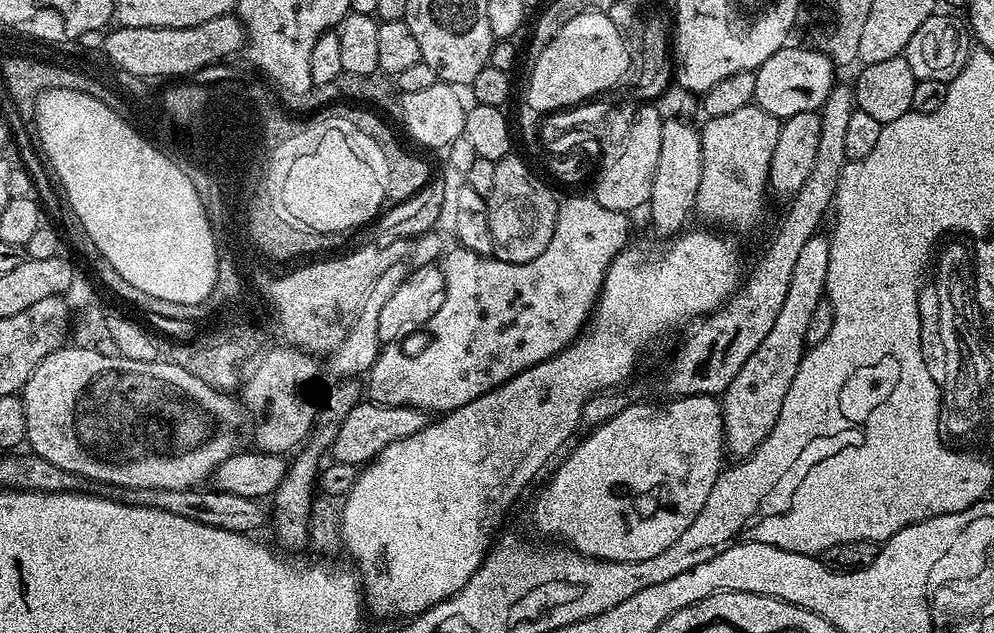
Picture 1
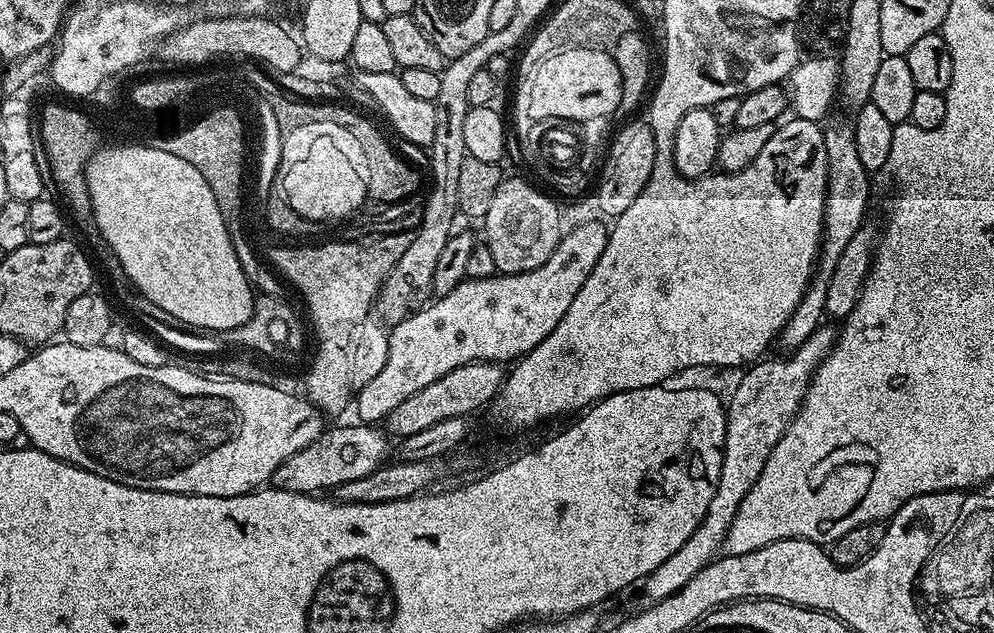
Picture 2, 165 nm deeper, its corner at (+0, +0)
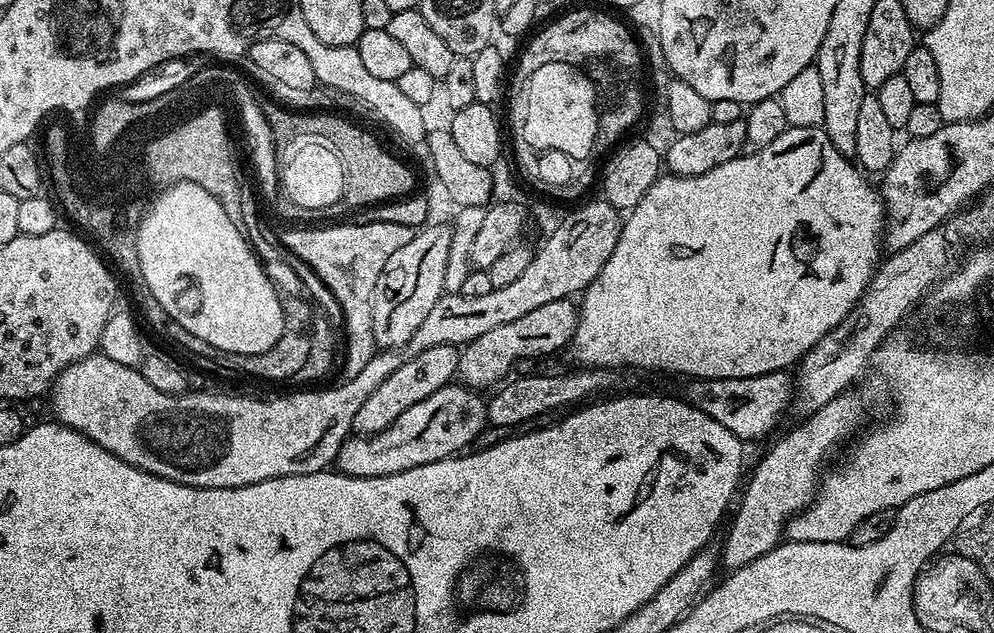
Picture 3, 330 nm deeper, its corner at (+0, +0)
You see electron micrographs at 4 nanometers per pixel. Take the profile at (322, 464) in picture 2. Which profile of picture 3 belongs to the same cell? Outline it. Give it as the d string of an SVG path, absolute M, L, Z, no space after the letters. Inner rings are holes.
M453 382L434 390L434 394L422 398L422 402L414 402L410 410L402 410L402 414L398 414L398 418L394 418L386 430L373 436L349 436L338 450L334 468L354 478L402 474L402 470L414 470L414 466L426 466L430 462L463 453L475 443L487 424L488 405L485 397L479 391Z

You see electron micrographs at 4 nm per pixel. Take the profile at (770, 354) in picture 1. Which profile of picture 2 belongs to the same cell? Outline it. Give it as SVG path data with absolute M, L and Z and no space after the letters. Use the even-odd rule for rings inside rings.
M832 124L824 128L824 141L826 142L826 202L824 203L824 235L820 241L820 254L816 261L812 278L808 282L808 289L798 302L794 314L786 322L780 332L779 343L785 344L785 349L791 350L802 346L814 330L821 327L825 319L826 286L830 286L830 274L834 274L834 266L838 258L842 258L842 250L846 250L850 238L858 234L860 228L865 227L864 215L868 212L868 194L870 188L868 180L870 173L862 161L858 159L858 146L854 143L854 130L852 124Z

